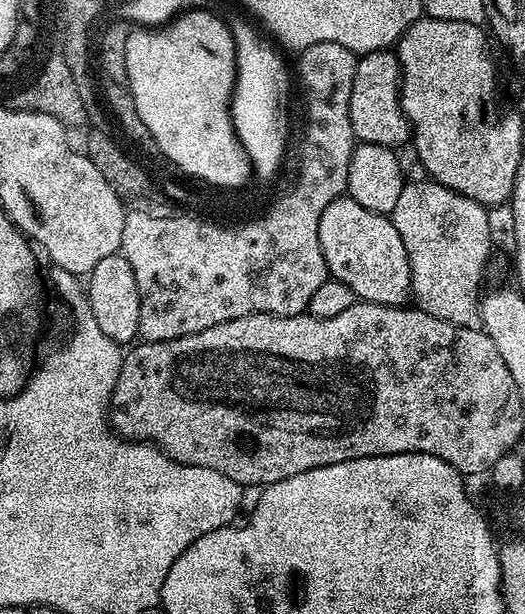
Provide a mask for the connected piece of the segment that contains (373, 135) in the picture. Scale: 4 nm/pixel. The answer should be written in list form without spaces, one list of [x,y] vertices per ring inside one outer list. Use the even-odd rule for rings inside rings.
[[[393,50],[370,51],[359,58],[356,65],[356,77],[352,77],[352,89],[348,101],[348,117],[352,121],[352,133],[358,143],[384,145],[399,149],[411,142],[410,123],[402,112],[400,88],[402,70],[397,54]]]

